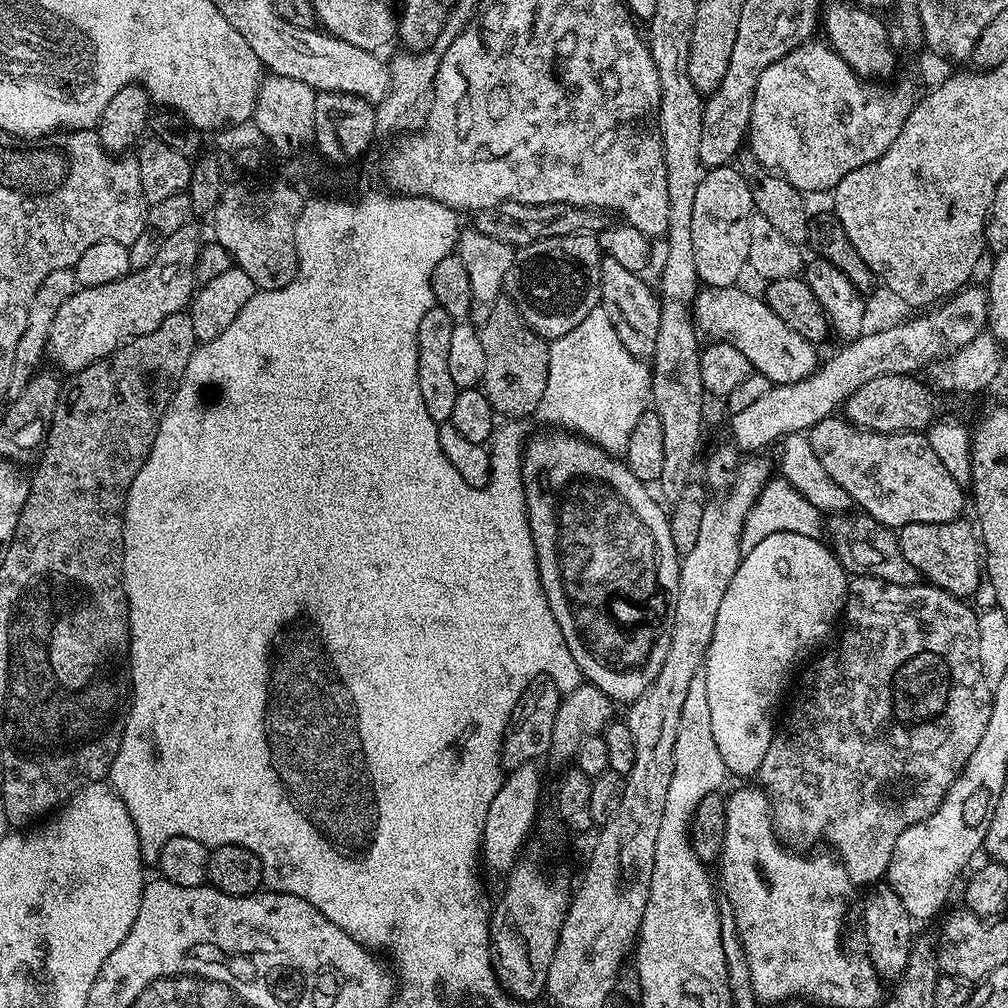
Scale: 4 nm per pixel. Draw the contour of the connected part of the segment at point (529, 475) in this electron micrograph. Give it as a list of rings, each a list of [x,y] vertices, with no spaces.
[[[552,430],[549,436],[536,436],[525,443],[520,458],[520,473],[524,483],[524,497],[528,507],[530,534],[534,538],[534,550],[538,562],[538,574],[542,582],[542,590],[548,599],[550,610],[562,630],[562,638],[566,638],[566,646],[570,646],[570,654],[574,654],[574,662],[578,662],[581,677],[587,683],[602,690],[614,702],[631,702],[637,700],[647,690],[654,678],[658,678],[658,670],[666,662],[666,650],[670,650],[670,634],[672,633],[672,608],[676,605],[678,594],[678,578],[680,577],[681,557],[677,555],[669,526],[669,513],[660,509],[661,501],[651,496],[649,485],[644,484],[634,474],[630,474],[623,459],[609,456],[597,444],[591,444],[583,436],[575,435],[567,430]]]

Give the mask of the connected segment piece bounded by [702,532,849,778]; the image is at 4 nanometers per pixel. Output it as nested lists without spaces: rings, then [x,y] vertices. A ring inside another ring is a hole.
[[[789,532],[770,534],[766,538],[762,538],[762,542],[758,542],[758,546],[754,546],[754,550],[741,555],[738,570],[734,574],[734,578],[730,578],[730,586],[726,586],[726,594],[722,594],[722,606],[718,606],[718,618],[714,622],[714,634],[708,647],[708,655],[702,665],[702,674],[706,678],[706,694],[710,698],[710,726],[714,726],[714,743],[718,745],[718,754],[722,754],[725,773],[732,775],[733,772],[736,776],[755,777],[757,770],[762,766],[762,758],[766,758],[766,750],[770,750],[774,731],[772,715],[776,712],[776,703],[779,702],[780,695],[783,694],[784,687],[787,686],[788,679],[792,676],[792,671],[796,667],[799,669],[817,651],[815,648],[831,634],[832,623],[835,620],[837,623],[841,619],[844,601],[848,595],[849,577],[846,575],[845,568],[833,554],[831,547],[824,542],[819,544],[820,542],[815,536],[803,536]]]

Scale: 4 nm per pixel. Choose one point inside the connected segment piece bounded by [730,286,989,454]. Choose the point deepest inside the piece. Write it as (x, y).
(787, 409)

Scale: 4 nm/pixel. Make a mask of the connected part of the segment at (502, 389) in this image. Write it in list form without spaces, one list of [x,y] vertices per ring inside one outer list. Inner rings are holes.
[[[511,298],[494,302],[490,318],[479,325],[482,352],[486,354],[486,368],[482,389],[488,396],[492,409],[501,417],[528,416],[539,409],[546,394],[548,377],[548,344],[518,314]]]

